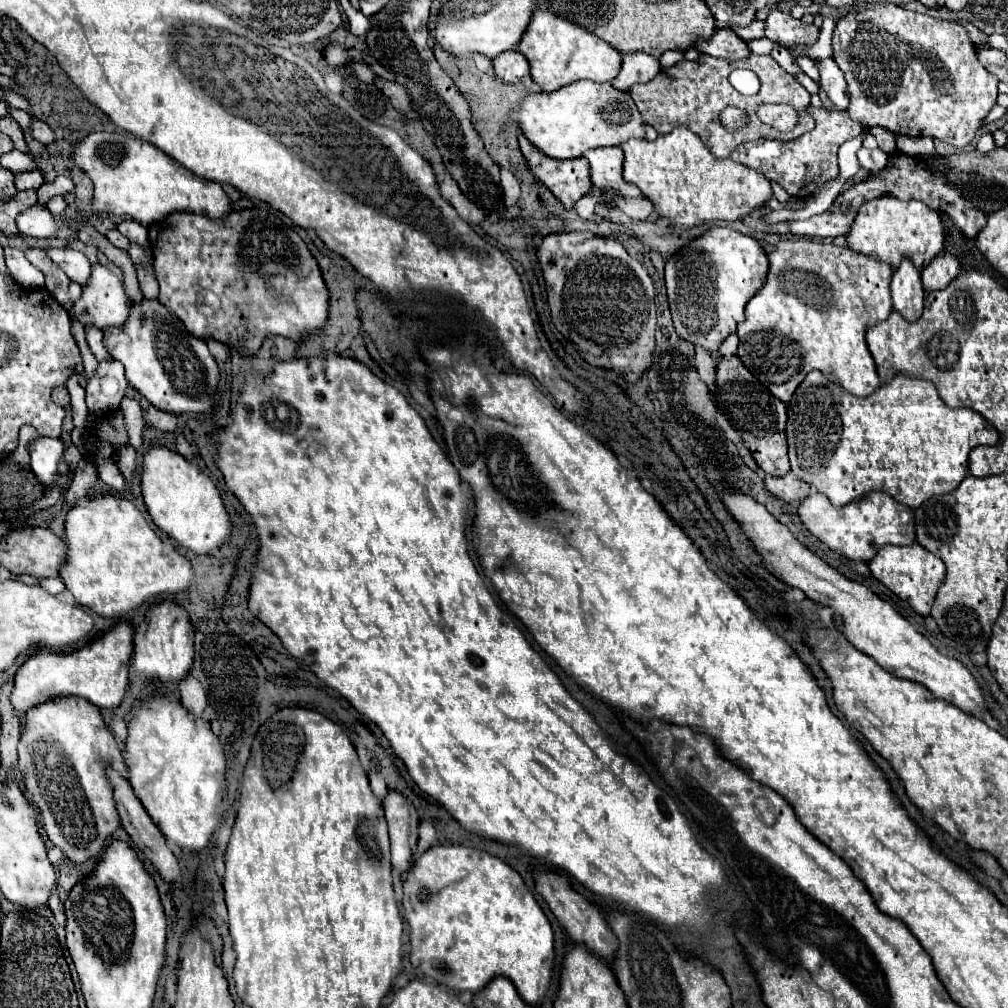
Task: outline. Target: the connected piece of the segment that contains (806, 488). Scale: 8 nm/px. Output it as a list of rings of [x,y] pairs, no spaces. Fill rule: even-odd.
[[[787,472],[787,474],[781,476],[781,478],[767,476],[767,478],[765,478],[765,488],[767,488],[773,496],[777,496],[777,498],[781,498],[781,500],[785,500],[785,502],[803,500],[803,498],[811,492],[811,486],[805,484],[805,482],[801,482],[793,472]]]

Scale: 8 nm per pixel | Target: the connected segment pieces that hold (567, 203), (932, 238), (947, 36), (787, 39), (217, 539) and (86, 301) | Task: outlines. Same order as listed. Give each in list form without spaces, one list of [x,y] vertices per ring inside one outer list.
[[[519,134],[519,146],[531,174],[539,182],[543,182],[565,208],[573,208],[575,202],[583,198],[591,188],[589,162],[585,158],[575,160],[547,158],[523,134]]]
[[[895,196],[873,198],[859,208],[847,234],[847,246],[855,252],[873,254],[893,268],[897,268],[903,258],[911,258],[917,268],[923,268],[943,250],[943,224],[939,214],[921,200],[899,200]]]
[[[873,2],[867,6],[859,6],[857,10],[853,10],[853,24],[837,24],[835,32],[833,32],[833,58],[837,62],[837,66],[841,68],[841,72],[845,74],[845,80],[849,84],[849,116],[859,122],[865,128],[873,128],[873,126],[881,126],[887,128],[895,134],[905,134],[905,136],[931,136],[931,138],[939,138],[941,142],[947,142],[955,148],[963,148],[967,146],[975,132],[979,130],[979,126],[983,124],[983,120],[987,118],[987,114],[991,112],[991,108],[995,106],[997,100],[997,76],[993,76],[991,72],[985,70],[985,66],[981,66],[981,62],[977,60],[977,52],[973,42],[969,40],[965,28],[959,22],[947,22],[947,20],[937,20],[931,18],[929,14],[919,14],[913,12],[905,6],[897,6],[897,4],[887,4],[887,2]]]
[[[771,10],[765,20],[765,36],[783,46],[791,46],[795,42],[811,46],[819,38],[819,28],[805,24],[781,10]]]
[[[151,448],[143,462],[141,490],[155,526],[195,554],[211,554],[231,540],[233,524],[223,506],[219,490],[209,476],[205,476],[181,454],[167,448]]]
[[[101,264],[93,266],[93,274],[89,280],[89,286],[83,288],[83,296],[73,304],[73,318],[79,320],[83,326],[95,326],[99,330],[105,328],[119,328],[127,322],[129,318],[129,308],[131,302],[125,294],[123,280],[119,280],[111,270],[107,270]]]

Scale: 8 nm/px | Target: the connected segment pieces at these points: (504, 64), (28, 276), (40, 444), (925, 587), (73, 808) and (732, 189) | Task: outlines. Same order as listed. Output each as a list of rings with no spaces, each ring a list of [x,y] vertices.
[[[517,50],[493,58],[493,68],[495,68],[495,76],[505,84],[517,84],[529,74],[529,62]]]
[[[5,248],[5,262],[7,268],[11,272],[11,276],[15,278],[17,284],[21,284],[21,288],[25,290],[37,290],[43,288],[45,278],[41,274],[41,270],[37,270],[21,250],[17,248]]]
[[[37,438],[31,448],[31,470],[43,486],[53,486],[59,476],[63,442],[59,438]]]
[[[917,542],[911,546],[883,546],[883,548],[879,548],[877,556],[869,562],[869,570],[879,582],[883,582],[895,596],[905,600],[921,616],[929,616],[937,588],[941,586],[941,582],[945,578],[943,560],[939,556],[931,554],[929,550],[925,550]]]
[[[57,698],[57,702],[45,702],[45,706],[35,706],[33,710],[29,710],[27,720],[25,720],[25,730],[23,730],[21,740],[19,740],[19,764],[17,764],[17,770],[21,774],[21,782],[25,784],[25,792],[29,794],[31,804],[35,806],[35,810],[39,814],[39,820],[43,822],[43,830],[45,830],[47,838],[51,840],[53,846],[59,846],[61,852],[65,854],[65,858],[75,866],[83,864],[87,860],[93,860],[97,854],[103,854],[103,848],[105,848],[109,836],[115,830],[121,828],[121,816],[117,812],[117,804],[115,804],[115,798],[113,798],[113,786],[111,786],[111,780],[107,776],[107,768],[115,766],[115,756],[121,756],[121,752],[117,748],[117,742],[115,742],[113,734],[105,726],[97,706],[89,706],[89,702],[81,702],[81,698]]]
[[[677,126],[653,142],[631,138],[621,144],[621,150],[625,154],[623,178],[635,184],[653,202],[655,212],[669,218],[675,228],[691,228],[709,220],[739,220],[773,194],[771,182],[761,172],[731,158],[715,158],[687,126]]]

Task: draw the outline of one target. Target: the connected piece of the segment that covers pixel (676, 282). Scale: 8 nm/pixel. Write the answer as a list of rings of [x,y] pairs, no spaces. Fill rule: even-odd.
[[[709,228],[677,250],[665,262],[665,282],[673,326],[679,338],[717,352],[721,342],[743,320],[749,298],[763,286],[767,266],[769,262],[759,242],[731,228]]]

